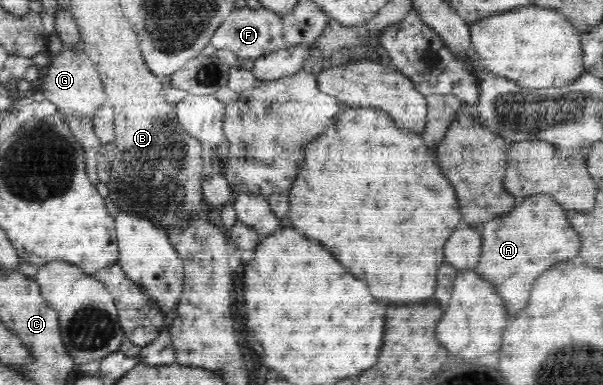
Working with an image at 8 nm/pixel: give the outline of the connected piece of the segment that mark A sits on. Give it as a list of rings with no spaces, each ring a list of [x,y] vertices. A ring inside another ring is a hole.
[[[537,195],[527,197],[505,217],[497,217],[483,225],[483,253],[475,271],[485,281],[495,285],[497,293],[507,303],[509,319],[515,317],[513,313],[521,311],[527,305],[533,281],[545,269],[559,261],[577,257],[580,252],[581,236],[569,225],[566,210],[550,195]]]

